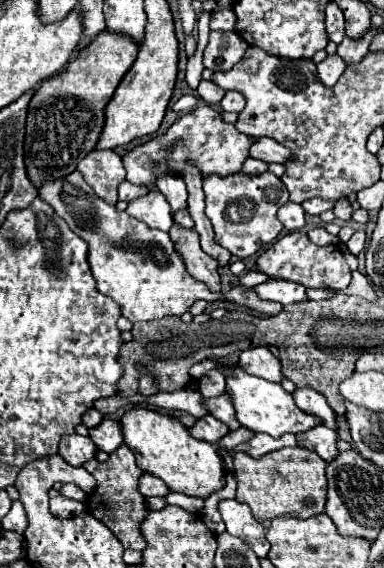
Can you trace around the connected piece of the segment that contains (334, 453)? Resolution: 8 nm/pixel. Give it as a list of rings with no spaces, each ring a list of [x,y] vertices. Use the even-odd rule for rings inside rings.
[[[315,426],[307,432],[301,432],[297,434],[297,440],[299,440],[299,446],[315,450],[325,462],[333,462],[339,456],[339,450],[337,450],[339,436],[335,430],[327,426]]]

